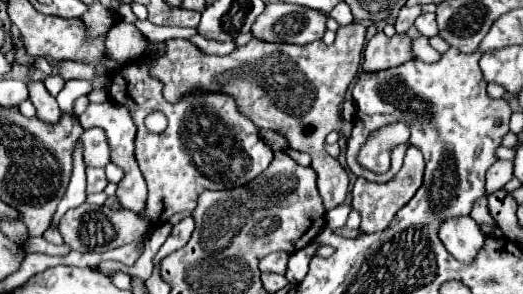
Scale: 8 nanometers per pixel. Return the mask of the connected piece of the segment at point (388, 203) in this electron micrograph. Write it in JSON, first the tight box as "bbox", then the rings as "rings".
{"bbox":[351,147,423,233],"rings":[[[409,147],[407,151],[409,155],[405,157],[405,163],[401,167],[401,171],[385,185],[375,185],[375,183],[369,183],[365,179],[357,179],[355,181],[355,187],[352,189],[352,202],[351,206],[359,211],[361,215],[361,231],[363,233],[377,233],[377,231],[383,231],[389,227],[391,219],[395,217],[395,213],[405,207],[411,197],[415,195],[415,191],[419,189],[421,185],[421,179],[423,179],[423,155],[415,149],[415,147]]]}

